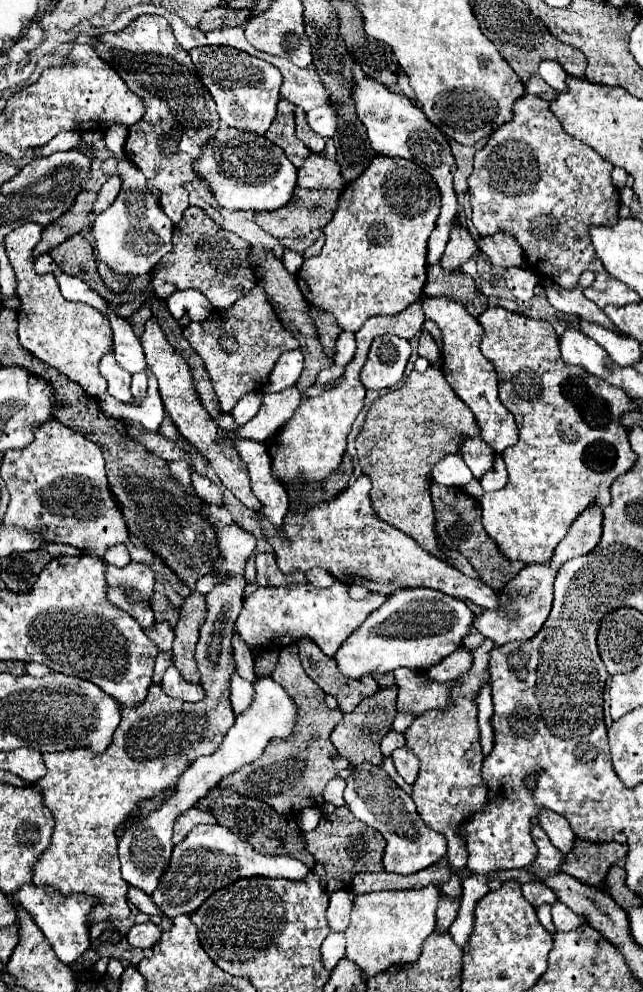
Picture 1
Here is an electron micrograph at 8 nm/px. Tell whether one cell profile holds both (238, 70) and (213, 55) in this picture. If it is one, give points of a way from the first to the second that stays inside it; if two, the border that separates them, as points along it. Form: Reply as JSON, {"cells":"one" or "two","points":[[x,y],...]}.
{"cells":"one","points":[[230,59]]}

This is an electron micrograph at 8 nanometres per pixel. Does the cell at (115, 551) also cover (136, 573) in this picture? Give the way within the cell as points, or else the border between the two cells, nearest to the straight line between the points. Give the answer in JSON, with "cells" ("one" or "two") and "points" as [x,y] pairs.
{"cells":"two","points":[[107,565],[111,564],[112,566],[117,566],[118,568],[124,568],[124,566],[129,566],[131,561]]}

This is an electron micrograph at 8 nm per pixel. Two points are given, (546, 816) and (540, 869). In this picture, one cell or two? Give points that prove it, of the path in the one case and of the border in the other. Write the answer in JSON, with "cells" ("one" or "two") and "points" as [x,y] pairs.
{"cells":"two","points":[[539,825],[544,829],[548,838],[550,838],[550,842],[564,854]]}

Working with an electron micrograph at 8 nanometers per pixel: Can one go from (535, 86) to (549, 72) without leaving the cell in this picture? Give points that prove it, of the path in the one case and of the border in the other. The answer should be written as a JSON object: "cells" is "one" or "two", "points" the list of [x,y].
{"cells":"two","points":[[538,73],[540,75],[540,78],[542,78],[542,80],[544,80],[544,82],[546,82],[548,86],[551,86],[557,93]]}

